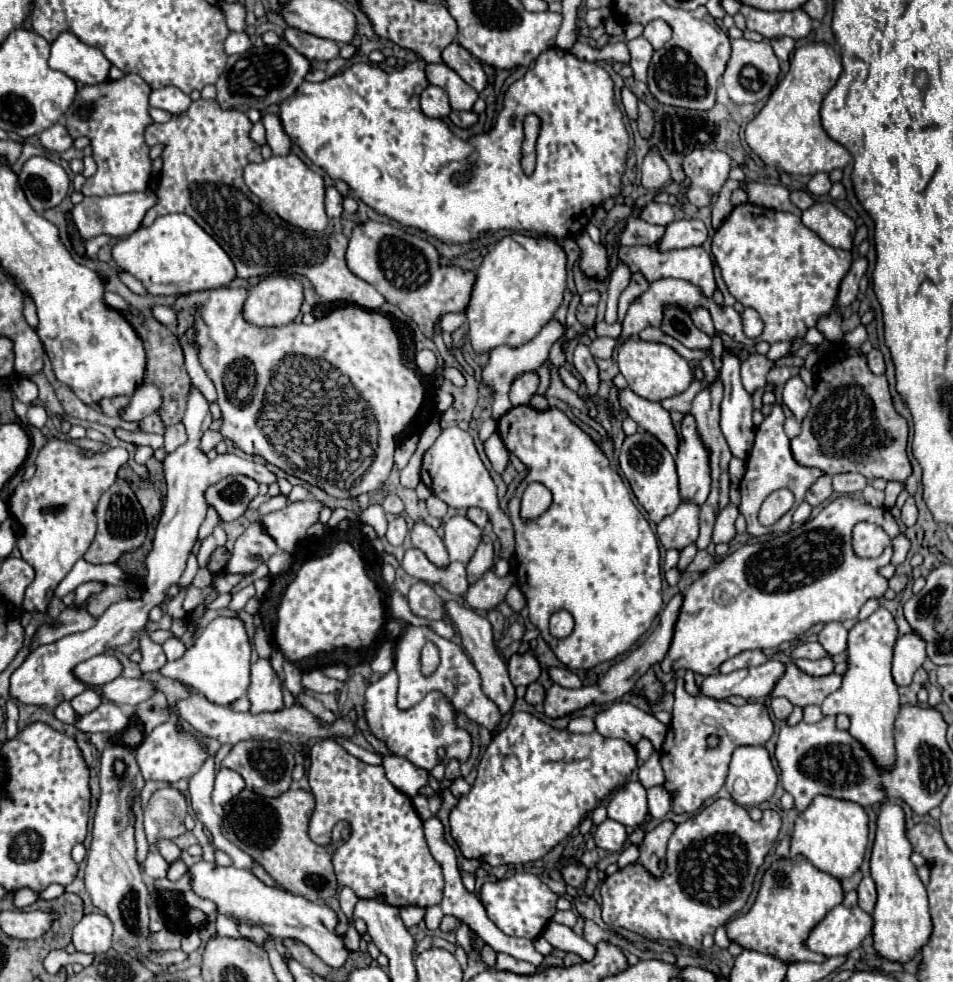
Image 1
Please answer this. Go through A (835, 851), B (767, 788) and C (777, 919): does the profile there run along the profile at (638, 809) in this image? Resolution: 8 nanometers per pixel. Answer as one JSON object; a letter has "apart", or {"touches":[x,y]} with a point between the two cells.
{"A":"apart","B":"apart","C":"apart"}

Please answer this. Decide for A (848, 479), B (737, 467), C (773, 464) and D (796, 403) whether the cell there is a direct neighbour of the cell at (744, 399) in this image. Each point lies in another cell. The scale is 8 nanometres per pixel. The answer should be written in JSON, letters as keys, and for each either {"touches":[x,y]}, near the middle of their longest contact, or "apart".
{"A":"apart","B":{"touches":[739,457]},"C":{"touches":[752,444]},"D":"apart"}

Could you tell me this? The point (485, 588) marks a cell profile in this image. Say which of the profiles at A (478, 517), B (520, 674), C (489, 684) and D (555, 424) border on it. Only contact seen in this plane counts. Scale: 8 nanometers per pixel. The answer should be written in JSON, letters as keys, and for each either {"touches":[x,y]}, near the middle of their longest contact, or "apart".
{"A":"apart","B":"apart","C":{"touches":[469,606]},"D":{"touches":[515,576]}}

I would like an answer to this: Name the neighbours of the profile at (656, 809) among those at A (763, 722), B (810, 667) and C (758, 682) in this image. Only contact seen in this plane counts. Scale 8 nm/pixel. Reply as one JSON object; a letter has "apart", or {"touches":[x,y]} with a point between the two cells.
{"A":{"touches":[669,795]},"B":"apart","C":"apart"}

